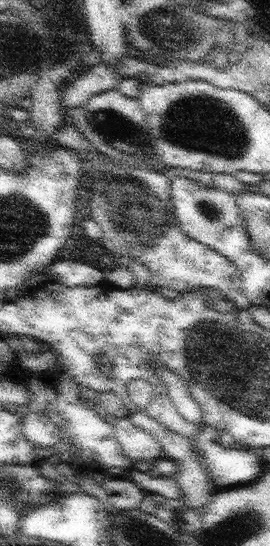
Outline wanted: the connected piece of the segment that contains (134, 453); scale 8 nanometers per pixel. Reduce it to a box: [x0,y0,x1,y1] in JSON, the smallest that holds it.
[113,415,164,463]

